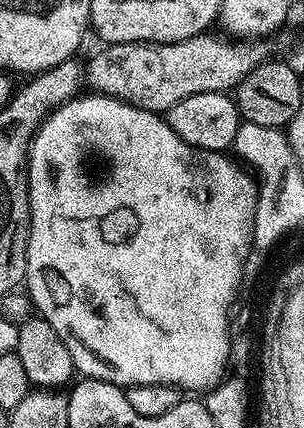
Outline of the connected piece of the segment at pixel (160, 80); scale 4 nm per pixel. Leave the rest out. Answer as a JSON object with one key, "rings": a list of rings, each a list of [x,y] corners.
{"rings":[[[211,35],[193,37],[187,41],[176,41],[172,45],[161,43],[131,43],[128,45],[107,44],[90,62],[84,65],[84,81],[90,84],[95,94],[114,97],[129,105],[140,107],[144,111],[164,115],[180,99],[188,99],[188,95],[201,93],[221,93],[233,90],[248,75],[260,60],[260,54],[253,49],[253,44],[237,43],[235,40],[217,41]]]}

